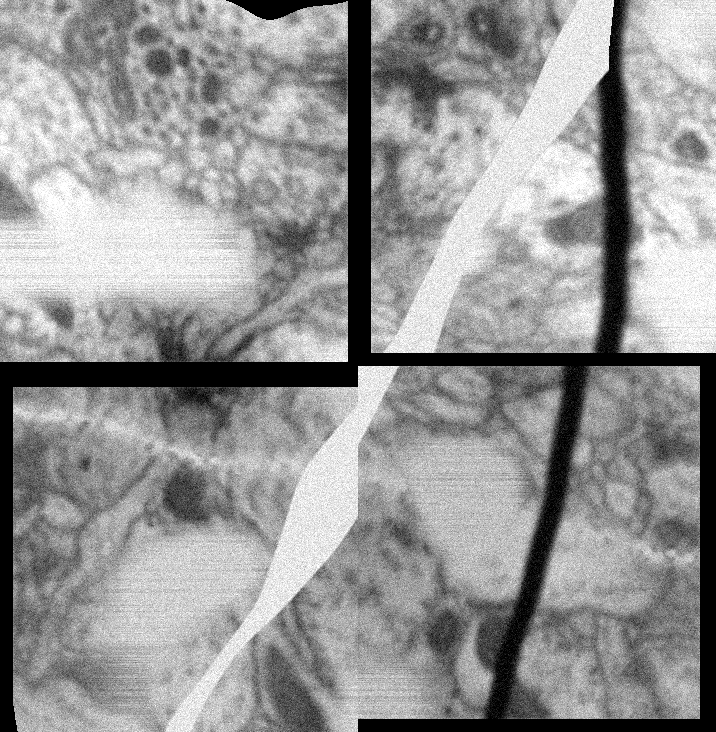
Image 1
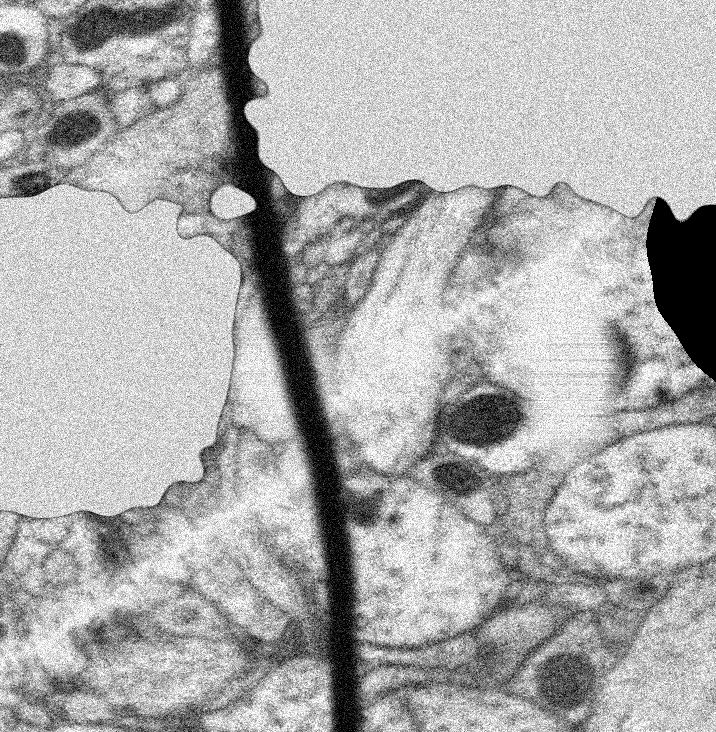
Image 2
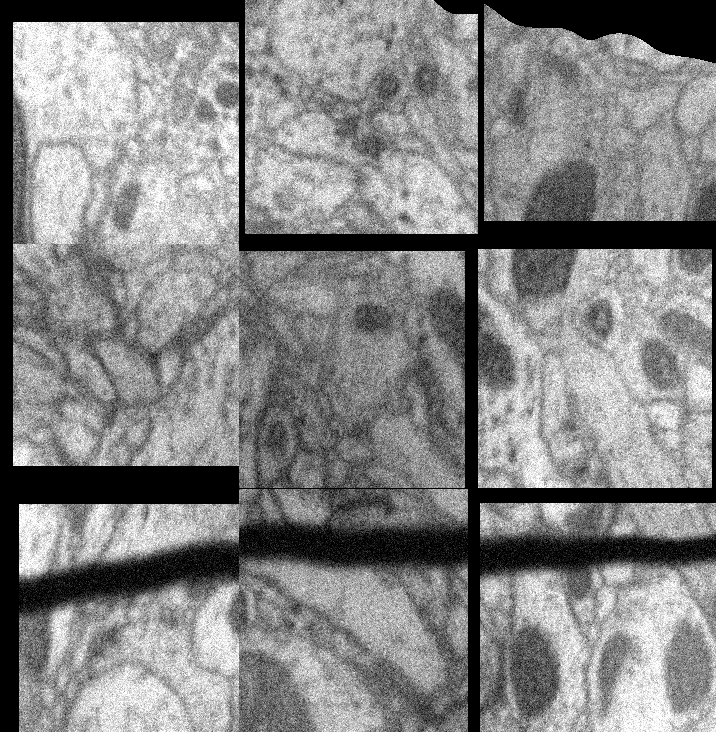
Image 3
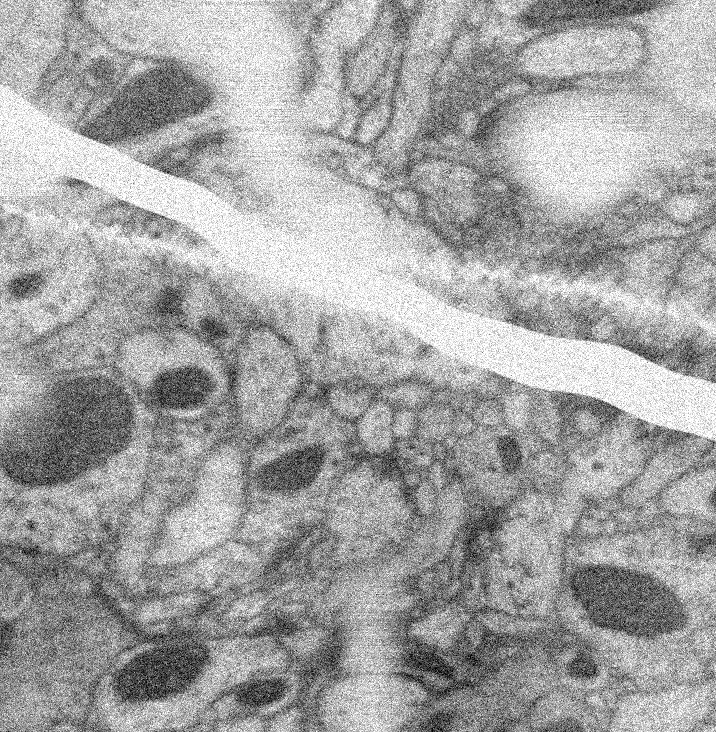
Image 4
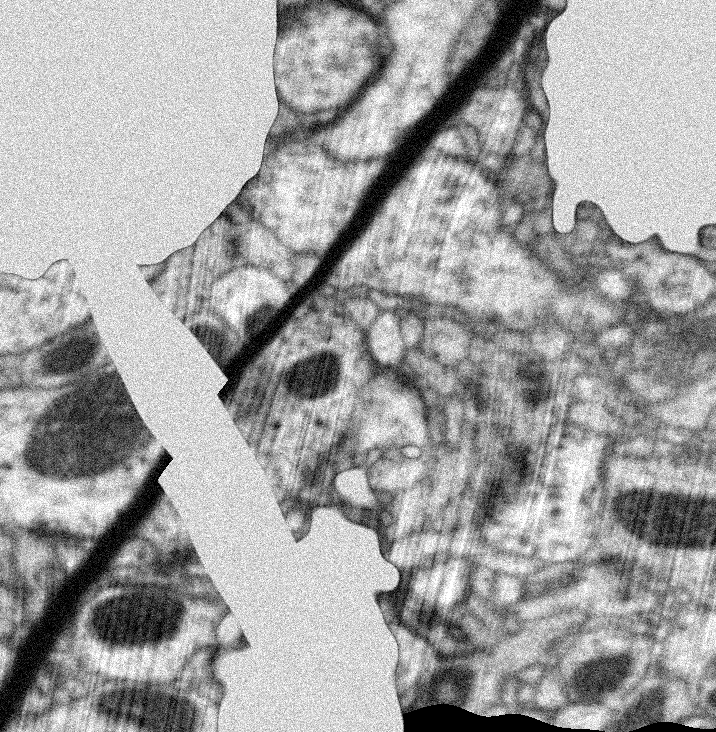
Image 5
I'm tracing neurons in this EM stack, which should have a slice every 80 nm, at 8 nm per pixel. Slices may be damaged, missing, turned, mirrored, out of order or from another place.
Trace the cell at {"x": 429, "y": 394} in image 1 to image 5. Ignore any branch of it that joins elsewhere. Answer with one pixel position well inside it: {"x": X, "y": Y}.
{"x": 385, "y": 340}

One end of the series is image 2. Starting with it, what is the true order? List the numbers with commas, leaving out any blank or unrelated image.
2, 1, 3, 4, 5

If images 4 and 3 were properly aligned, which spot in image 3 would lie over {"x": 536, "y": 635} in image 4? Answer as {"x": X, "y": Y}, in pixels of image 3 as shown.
{"x": 565, "y": 377}

